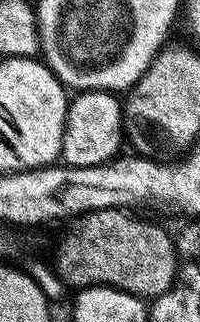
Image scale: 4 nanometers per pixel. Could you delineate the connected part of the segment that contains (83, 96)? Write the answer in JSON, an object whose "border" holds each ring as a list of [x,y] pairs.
{"border":[[[80,93],[68,106],[68,122],[64,128],[62,161],[73,169],[89,169],[107,165],[121,156],[126,130],[126,109],[114,93]]]}

